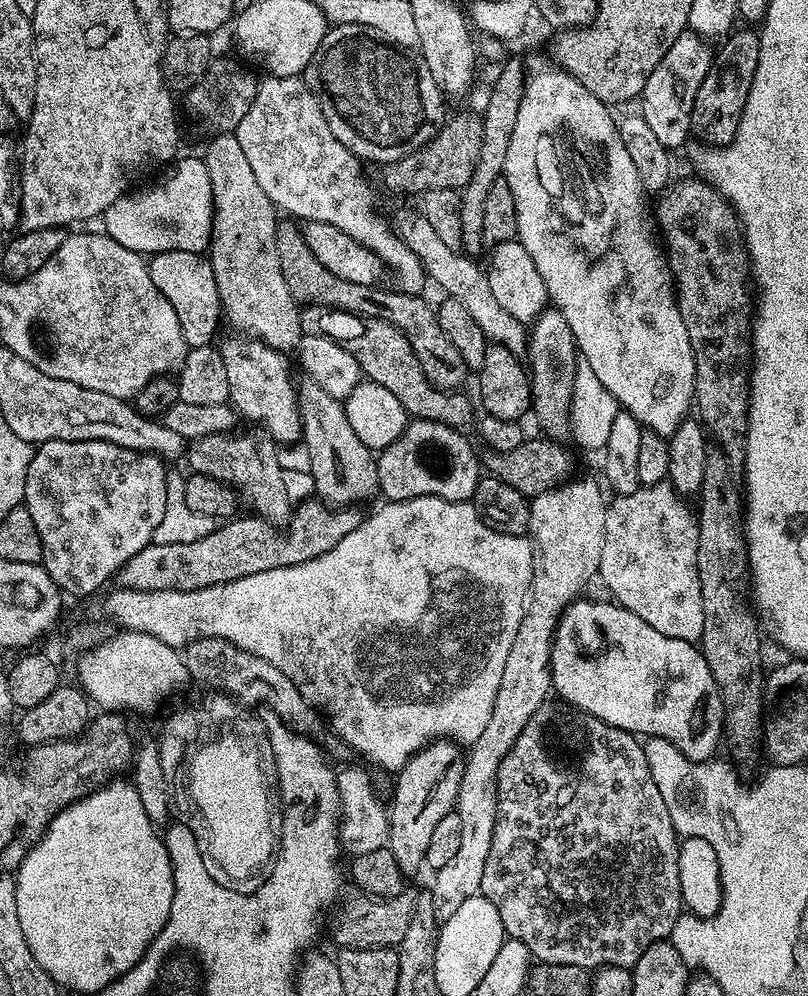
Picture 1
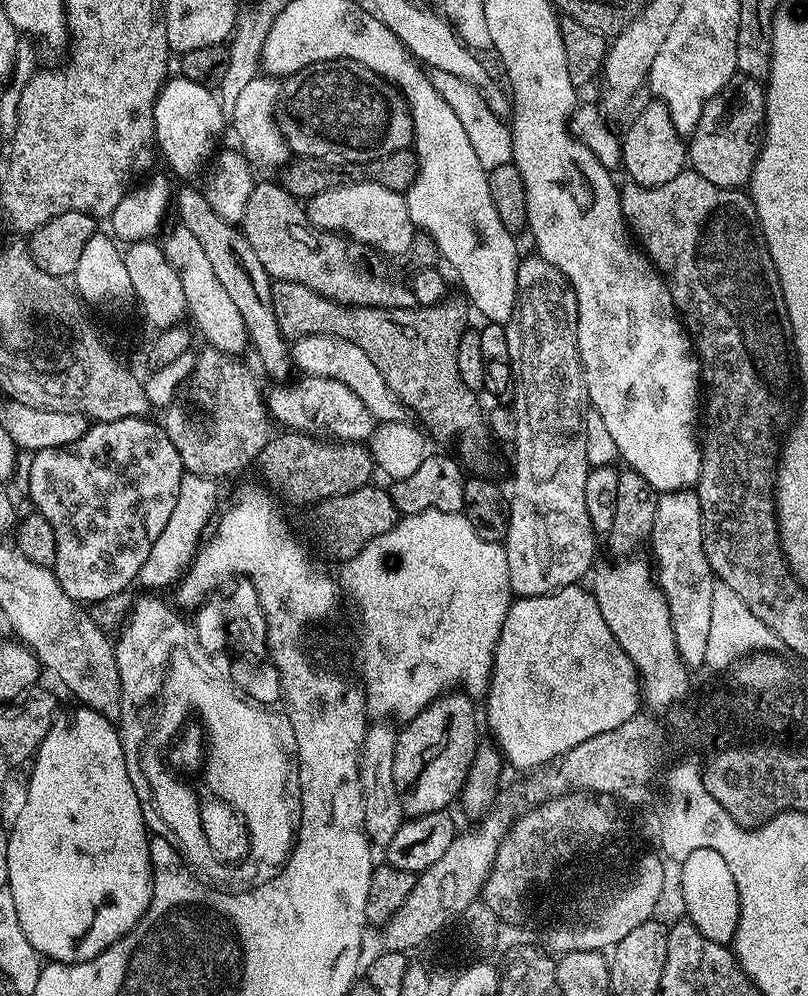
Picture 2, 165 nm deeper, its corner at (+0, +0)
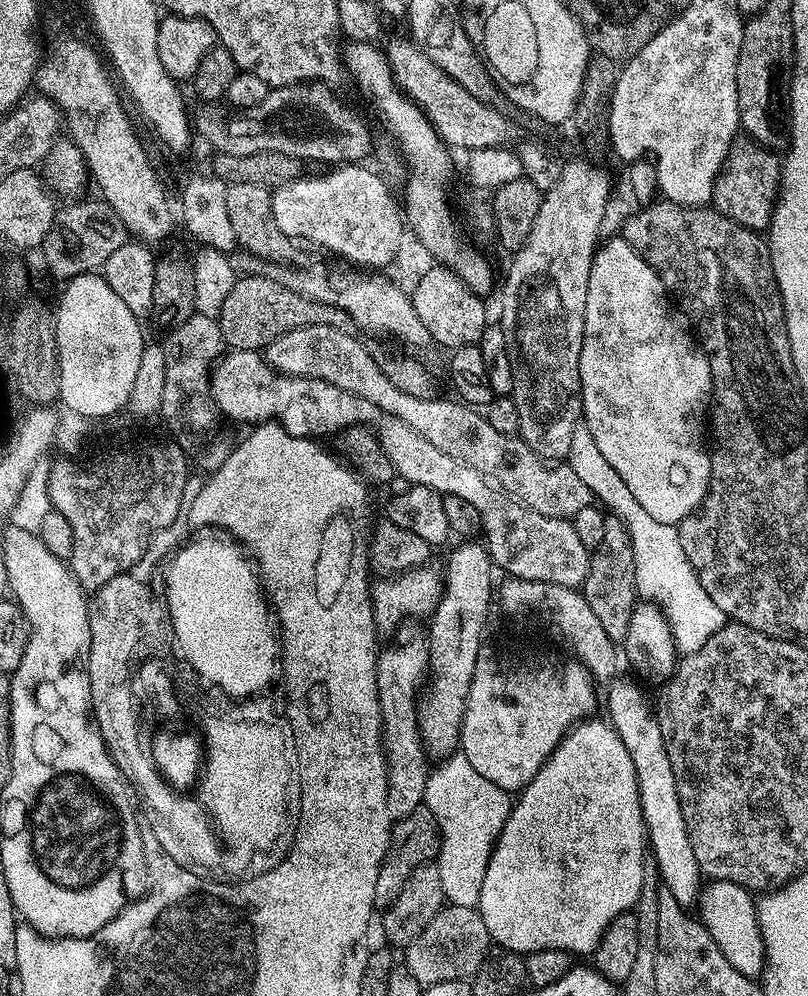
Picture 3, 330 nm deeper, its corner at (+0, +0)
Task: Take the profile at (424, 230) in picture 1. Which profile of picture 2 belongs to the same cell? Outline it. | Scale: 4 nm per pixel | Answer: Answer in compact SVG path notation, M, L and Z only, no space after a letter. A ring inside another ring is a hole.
M347 184L311 197L306 204L306 220L312 228L353 236L388 256L402 255L411 246L414 235L407 199L377 184Z

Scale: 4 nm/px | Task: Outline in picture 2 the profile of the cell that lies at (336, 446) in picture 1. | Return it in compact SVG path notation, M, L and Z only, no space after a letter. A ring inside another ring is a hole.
M199 187L184 188L181 192L179 189L174 196L174 212L175 210L180 215L179 223L185 224L190 234L198 238L202 250L212 263L218 282L222 282L222 287L230 293L234 306L242 313L244 329L248 331L248 339L254 352L256 348L256 356L260 359L261 366L273 376L273 381L287 381L288 371L293 371L294 365L289 341L284 339L278 326L278 318L274 318L272 301L274 281L266 274L262 262L258 262L258 257L254 255L250 242L246 242L243 231L235 223L220 218L211 209Z

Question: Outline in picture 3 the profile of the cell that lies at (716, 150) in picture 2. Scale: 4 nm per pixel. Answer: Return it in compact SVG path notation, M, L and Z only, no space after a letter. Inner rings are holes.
M747 138L733 140L728 157L724 160L722 170L717 174L714 182L711 207L726 218L750 230L763 233L772 220L772 210L776 206L781 167L781 157L762 147L761 144L756 144Z

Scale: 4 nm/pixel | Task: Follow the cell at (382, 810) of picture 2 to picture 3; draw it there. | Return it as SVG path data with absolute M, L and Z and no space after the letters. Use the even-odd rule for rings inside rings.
M412 628L409 632L395 633L396 645L379 653L376 657L376 693L380 707L380 738L384 745L384 761L388 764L388 788L386 802L388 815L393 821L398 821L414 809L421 807L424 802L424 791L430 771L430 757L420 740L418 718L416 717L416 701L418 699L418 684L416 679L425 675L428 667L428 637L425 629Z

